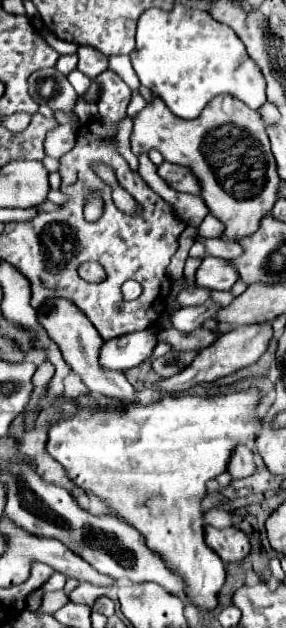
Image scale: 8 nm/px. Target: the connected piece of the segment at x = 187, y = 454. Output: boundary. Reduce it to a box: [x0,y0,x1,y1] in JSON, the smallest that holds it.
[47,390,259,610]

